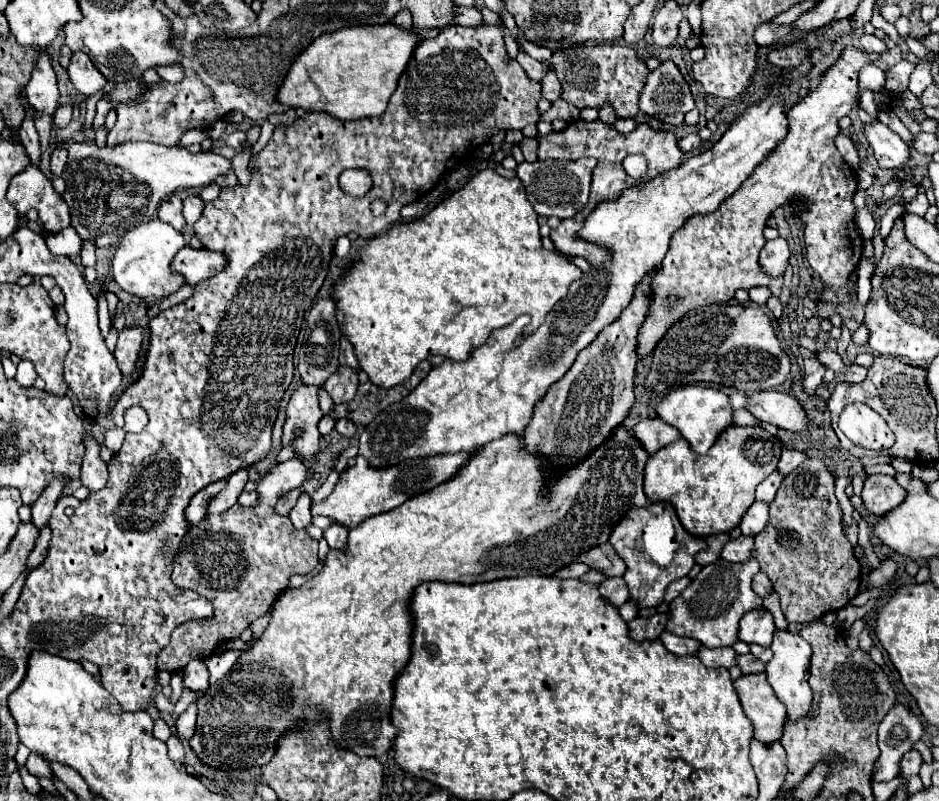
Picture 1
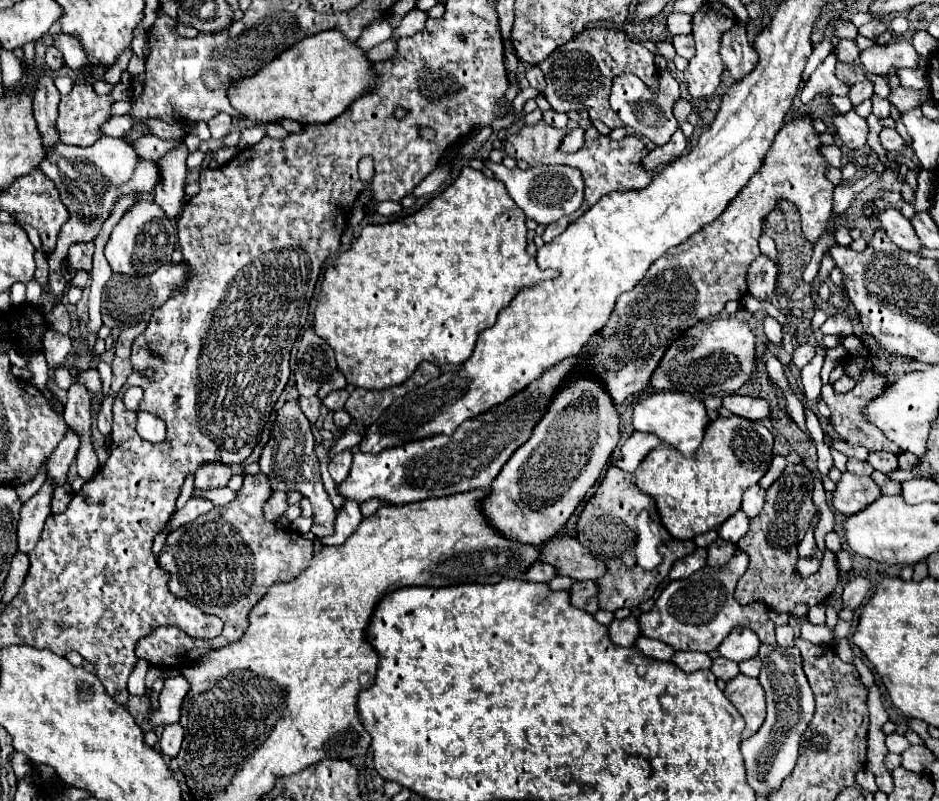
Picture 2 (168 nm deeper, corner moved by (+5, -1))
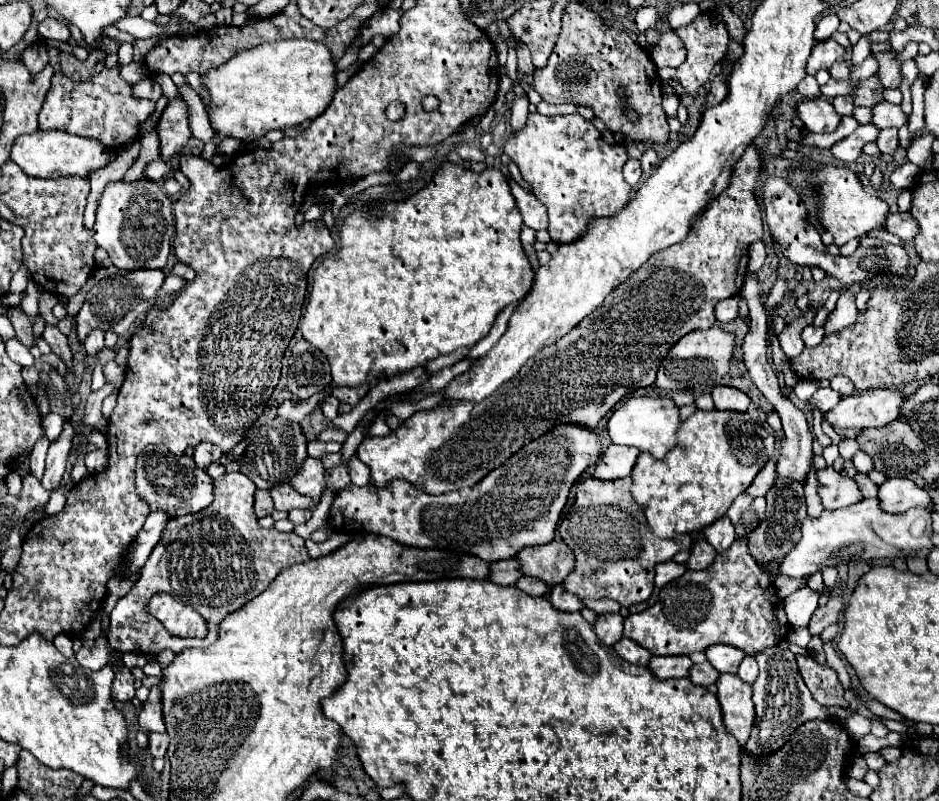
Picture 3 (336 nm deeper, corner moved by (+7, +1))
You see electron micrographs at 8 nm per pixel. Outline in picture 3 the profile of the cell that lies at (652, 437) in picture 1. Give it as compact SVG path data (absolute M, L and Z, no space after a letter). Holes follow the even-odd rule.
M609 445L601 457L599 463L593 467L591 477L613 481L619 477L631 475L631 469L635 465L635 459L639 457L639 451L635 447L621 447L621 445Z

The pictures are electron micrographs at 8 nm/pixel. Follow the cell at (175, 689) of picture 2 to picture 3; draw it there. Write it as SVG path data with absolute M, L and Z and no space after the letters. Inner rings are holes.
M153 687L149 691L147 701L141 707L139 713L139 725L145 733L151 731L165 731L165 723L163 723L163 711L161 711L161 695L159 695L159 687Z

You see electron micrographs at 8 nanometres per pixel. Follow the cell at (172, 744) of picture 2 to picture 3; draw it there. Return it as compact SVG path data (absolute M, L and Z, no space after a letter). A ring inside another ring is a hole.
M149 733L149 753L151 757L165 757L167 745L169 745L169 735L167 733Z

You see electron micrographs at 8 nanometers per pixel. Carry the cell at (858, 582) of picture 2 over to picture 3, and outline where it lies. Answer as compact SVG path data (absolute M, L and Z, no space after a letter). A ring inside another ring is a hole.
M829 597L829 603L825 607L817 607L817 611L813 613L813 617L811 617L809 625L807 625L811 637L819 635L825 627L837 623L841 611L843 611L843 601L839 597Z

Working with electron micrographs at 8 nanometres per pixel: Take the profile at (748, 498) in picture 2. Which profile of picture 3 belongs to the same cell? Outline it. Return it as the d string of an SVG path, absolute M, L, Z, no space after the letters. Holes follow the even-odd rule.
M747 493L739 495L727 511L735 527L735 535L747 539L747 535L763 521L765 515L765 497L749 497Z

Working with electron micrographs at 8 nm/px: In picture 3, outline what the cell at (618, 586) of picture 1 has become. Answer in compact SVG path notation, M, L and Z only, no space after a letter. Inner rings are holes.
M555 585L555 587L551 589L551 593L549 593L547 599L549 599L549 603L551 603L555 609L559 609L559 611L579 611L579 609L585 607L579 597L567 593L561 585Z

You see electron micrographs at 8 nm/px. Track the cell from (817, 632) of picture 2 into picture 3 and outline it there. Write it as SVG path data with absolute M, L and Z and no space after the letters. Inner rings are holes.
M791 627L789 635L787 635L789 643L795 643L799 647L807 647L807 643L811 641L811 635L807 631L807 627Z

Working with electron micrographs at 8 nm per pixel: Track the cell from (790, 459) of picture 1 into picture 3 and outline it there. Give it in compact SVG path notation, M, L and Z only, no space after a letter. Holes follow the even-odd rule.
M769 461L753 479L753 483L747 487L747 495L751 497L763 497L775 483L775 461Z

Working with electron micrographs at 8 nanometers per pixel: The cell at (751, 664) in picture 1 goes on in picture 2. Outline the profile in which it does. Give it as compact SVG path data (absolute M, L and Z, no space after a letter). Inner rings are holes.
M717 657L711 665L711 671L715 673L717 679L723 679L723 681L729 681L733 677L739 675L739 665L735 661L729 661L725 657Z

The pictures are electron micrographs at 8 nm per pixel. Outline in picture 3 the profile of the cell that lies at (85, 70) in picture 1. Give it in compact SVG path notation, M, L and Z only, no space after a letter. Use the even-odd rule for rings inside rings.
M45 17L39 23L39 35L43 39L53 39L53 41L67 41L71 37L67 23L63 19L53 19L53 17Z

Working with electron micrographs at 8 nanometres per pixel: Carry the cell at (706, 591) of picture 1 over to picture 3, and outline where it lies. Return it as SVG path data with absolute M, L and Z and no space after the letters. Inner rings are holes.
M735 539L735 543L727 551L715 557L711 567L703 571L685 571L681 577L661 587L659 599L653 607L641 613L633 613L625 619L623 637L645 647L647 651L651 651L651 655L691 655L695 651L705 651L709 645L715 643L737 647L745 655L757 655L759 651L773 647L787 637L789 621L783 607L783 599L777 595L771 579L751 557L747 539Z

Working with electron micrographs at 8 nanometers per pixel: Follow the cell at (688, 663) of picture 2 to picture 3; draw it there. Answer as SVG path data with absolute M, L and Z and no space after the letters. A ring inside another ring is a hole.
M651 657L647 669L657 677L657 679L681 679L687 677L689 667L691 667L689 657Z

